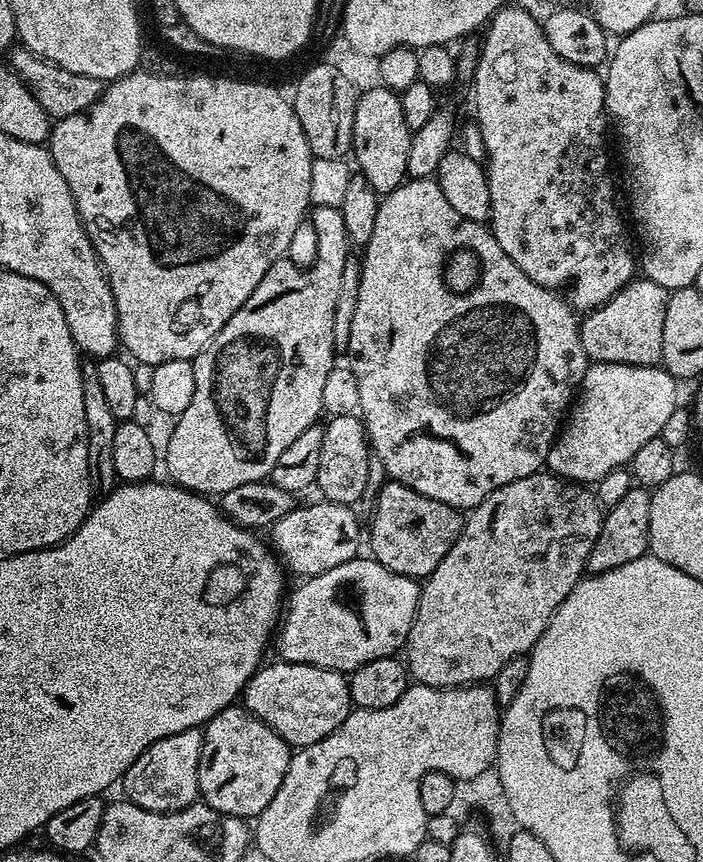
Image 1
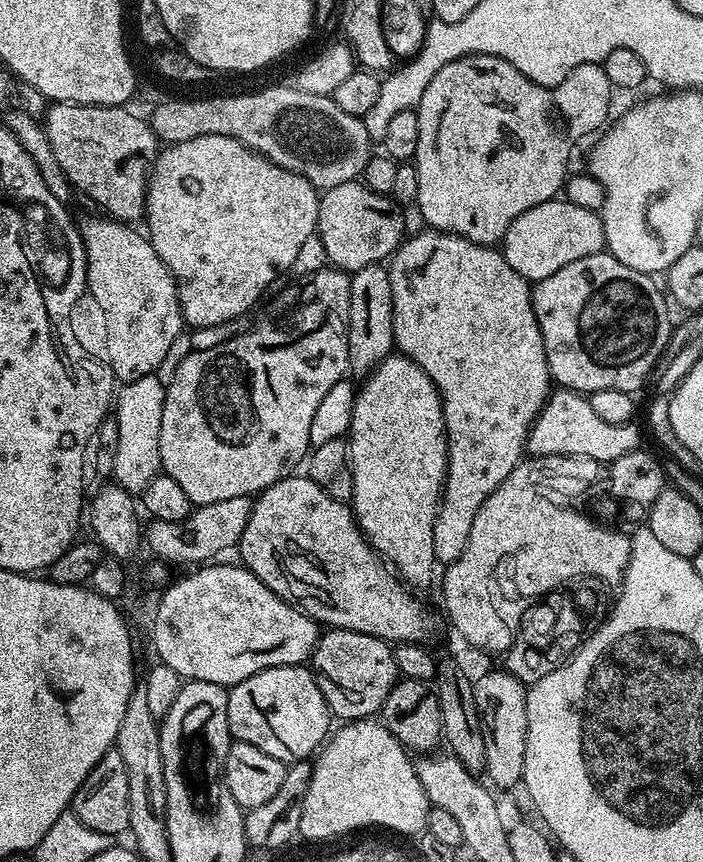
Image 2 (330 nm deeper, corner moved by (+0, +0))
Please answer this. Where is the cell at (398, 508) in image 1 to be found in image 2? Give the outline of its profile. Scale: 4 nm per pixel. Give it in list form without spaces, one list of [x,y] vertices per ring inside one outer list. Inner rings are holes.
[[[383,263],[371,264],[351,273],[350,318],[348,319],[348,372],[366,378],[386,357],[393,355],[394,322],[390,278]]]

